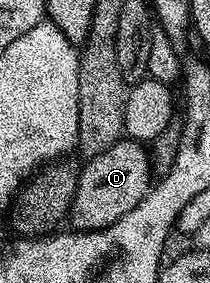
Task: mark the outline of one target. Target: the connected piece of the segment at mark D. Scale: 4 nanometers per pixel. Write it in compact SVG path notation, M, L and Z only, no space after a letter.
M131 140L115 142L106 148L106 152L87 159L83 164L85 166L78 170L76 198L72 202L70 218L71 229L76 232L104 230L122 220L130 208L137 206L147 196L154 178L149 151L141 143Z

